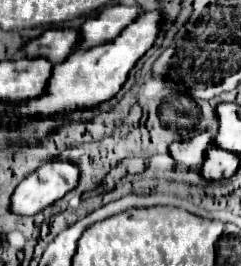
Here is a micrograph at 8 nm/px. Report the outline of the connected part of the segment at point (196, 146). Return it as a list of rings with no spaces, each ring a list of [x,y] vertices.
[[[202,132],[200,136],[196,136],[192,140],[174,142],[170,146],[170,154],[178,164],[182,164],[186,168],[194,168],[204,162],[204,156],[206,156],[206,150],[210,144],[214,144],[214,134]]]

